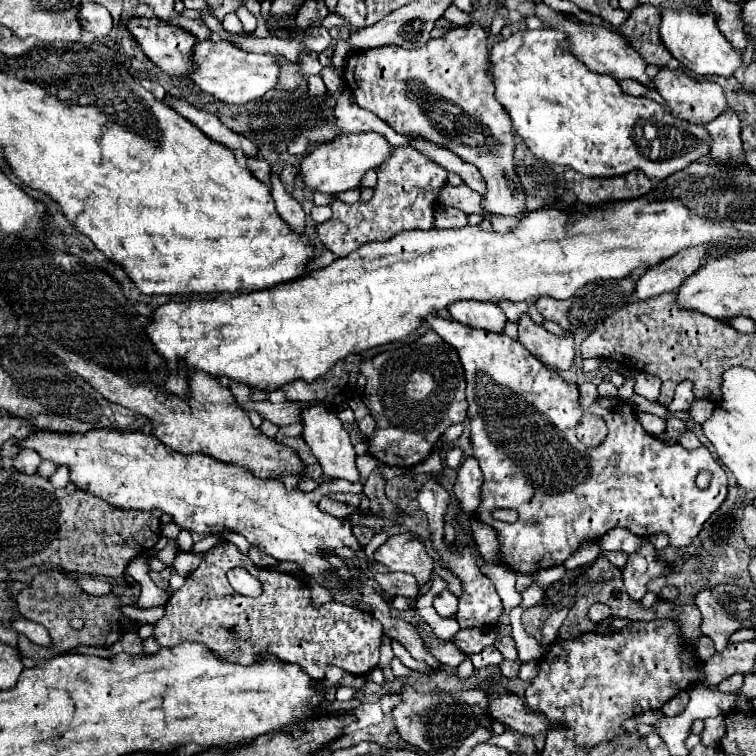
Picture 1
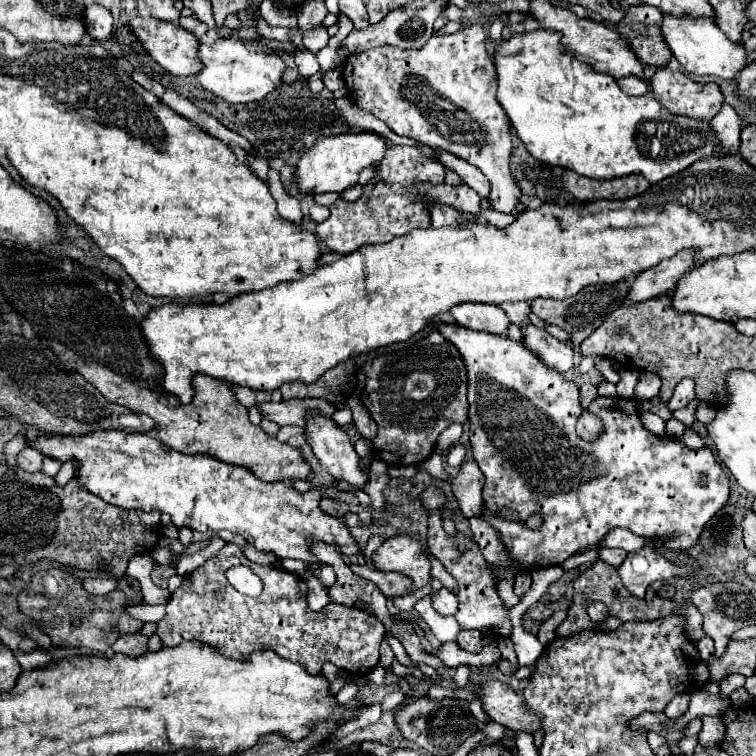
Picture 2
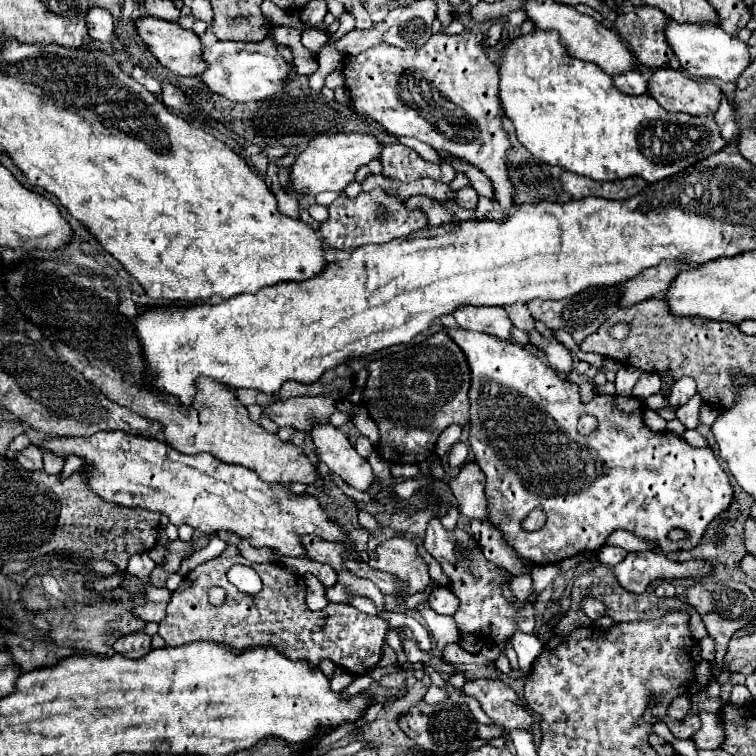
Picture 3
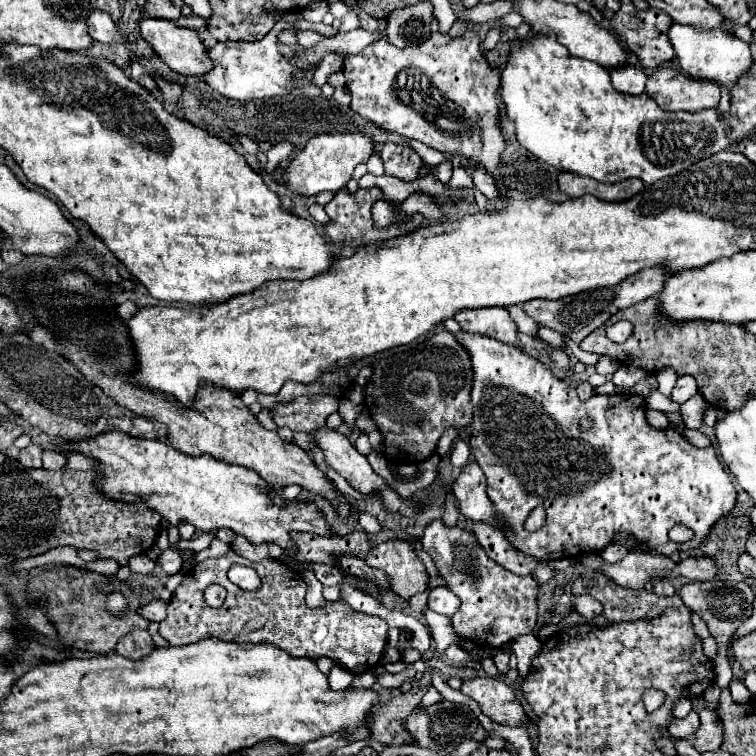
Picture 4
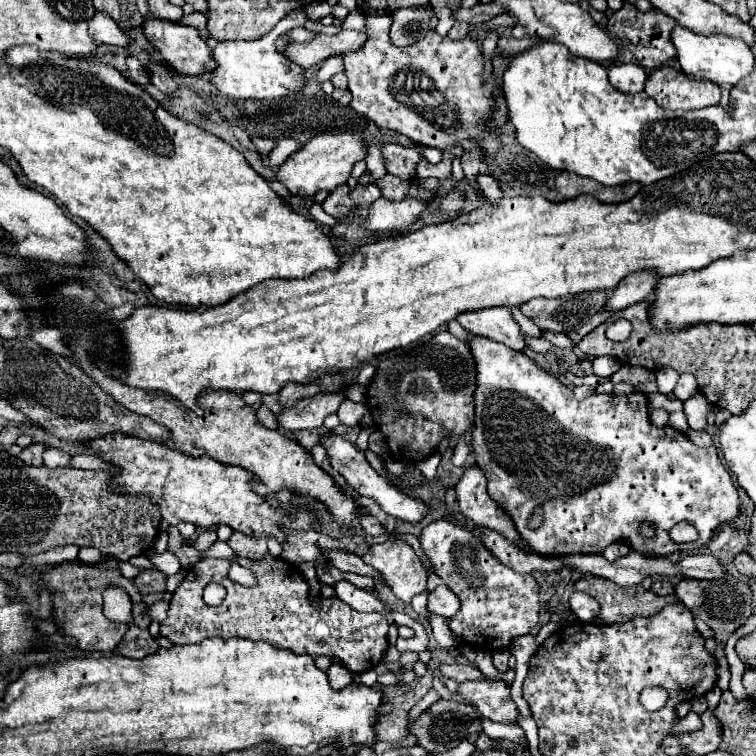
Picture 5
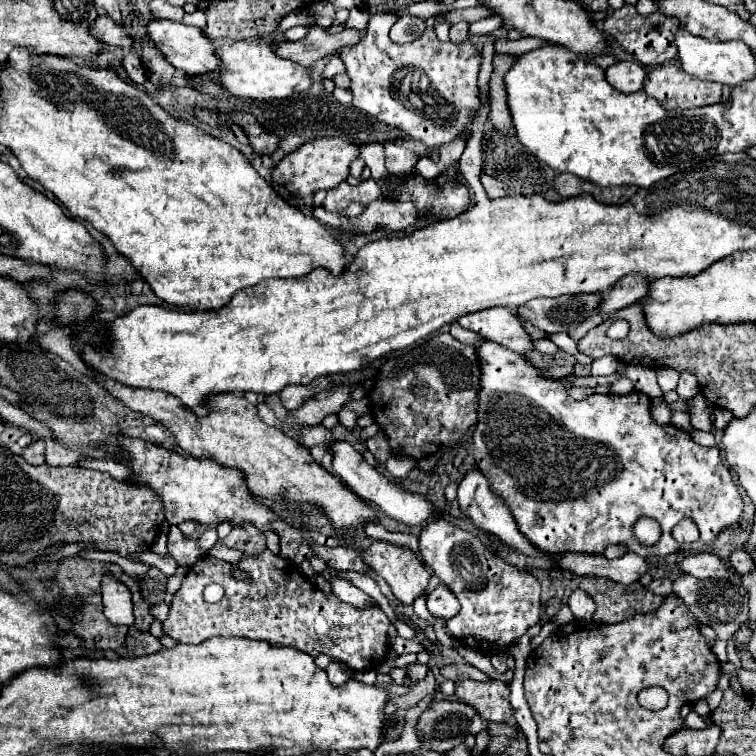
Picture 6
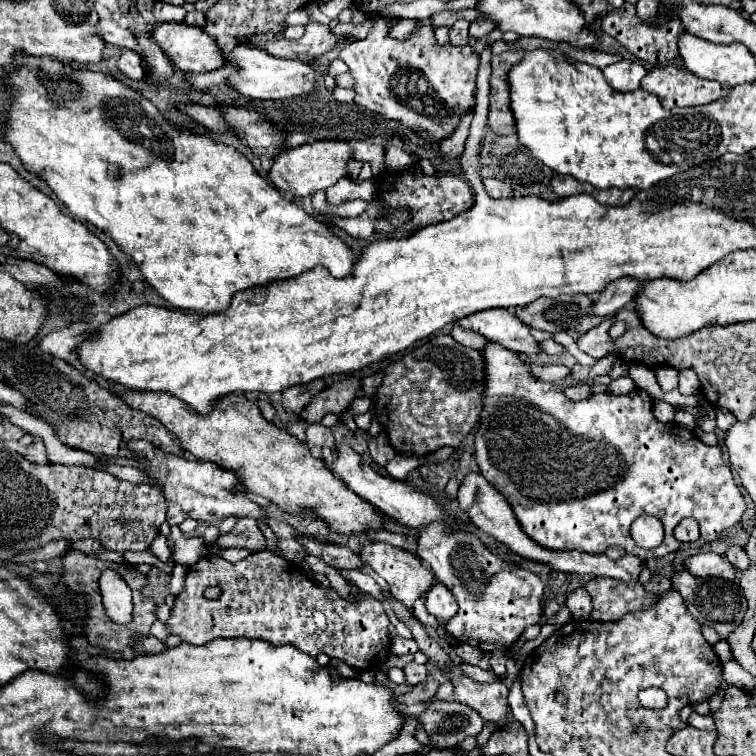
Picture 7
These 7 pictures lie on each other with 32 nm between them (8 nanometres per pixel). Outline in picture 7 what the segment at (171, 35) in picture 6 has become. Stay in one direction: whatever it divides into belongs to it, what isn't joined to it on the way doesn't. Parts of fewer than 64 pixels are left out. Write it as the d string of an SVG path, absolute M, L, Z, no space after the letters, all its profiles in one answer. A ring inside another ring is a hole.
M156 22L152 24L150 34L170 62L182 72L210 72L224 64L216 42L202 28Z

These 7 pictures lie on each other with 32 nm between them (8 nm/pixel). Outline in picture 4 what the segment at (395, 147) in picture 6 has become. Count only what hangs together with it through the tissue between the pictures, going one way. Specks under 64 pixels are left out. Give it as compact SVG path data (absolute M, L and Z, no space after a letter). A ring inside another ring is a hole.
M384 144L384 172L390 176L420 176L424 160L404 144Z

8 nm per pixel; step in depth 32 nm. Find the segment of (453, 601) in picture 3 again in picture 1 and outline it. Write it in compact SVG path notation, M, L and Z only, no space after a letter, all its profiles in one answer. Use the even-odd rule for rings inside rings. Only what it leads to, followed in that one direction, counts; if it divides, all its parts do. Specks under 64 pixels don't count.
M444 590L442 594L438 594L438 596L434 598L434 608L436 608L436 612L438 612L440 616L450 618L450 616L454 616L456 610L458 610L458 598L456 598L452 592Z

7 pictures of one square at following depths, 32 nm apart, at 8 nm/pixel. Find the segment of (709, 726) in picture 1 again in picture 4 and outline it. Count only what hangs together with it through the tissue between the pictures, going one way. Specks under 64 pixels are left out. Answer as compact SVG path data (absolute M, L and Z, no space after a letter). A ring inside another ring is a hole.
M702 710L702 726L688 740L694 744L698 752L710 752L720 748L722 738L724 738L724 732L722 732L722 722L718 714L712 710Z

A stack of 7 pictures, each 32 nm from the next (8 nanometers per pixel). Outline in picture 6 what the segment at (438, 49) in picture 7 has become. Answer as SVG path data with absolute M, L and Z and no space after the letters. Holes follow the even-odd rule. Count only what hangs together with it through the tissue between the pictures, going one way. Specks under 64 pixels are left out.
M372 14L368 20L366 36L354 48L344 48L340 58L344 60L346 74L350 76L350 90L354 94L352 106L360 112L374 116L378 122L386 126L400 128L410 138L424 142L430 148L440 148L460 136L466 140L472 134L472 120L480 106L484 104L480 98L478 88L478 72L482 64L482 56L474 42L440 42L434 34L434 28L426 28L424 36L410 42L410 44L394 44L388 36L388 16L386 14Z

